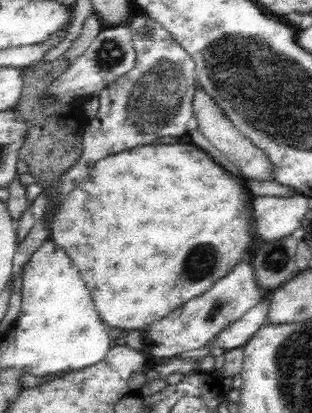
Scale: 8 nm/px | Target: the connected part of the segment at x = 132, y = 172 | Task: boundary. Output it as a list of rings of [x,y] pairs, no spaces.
[[[173,144],[173,146],[143,145],[131,149],[129,152],[102,158],[101,162],[97,161],[97,166],[91,170],[91,176],[79,188],[75,188],[71,194],[62,197],[60,209],[52,220],[51,239],[57,245],[63,246],[69,252],[69,256],[73,258],[73,262],[79,266],[79,274],[81,274],[83,282],[87,284],[87,288],[93,296],[93,302],[97,306],[96,310],[101,314],[100,318],[105,322],[105,325],[110,329],[119,328],[128,332],[141,332],[151,322],[158,322],[173,310],[181,308],[185,302],[210,290],[209,286],[213,286],[239,261],[251,255],[251,226],[249,224],[252,223],[252,220],[253,215],[250,211],[247,212],[247,206],[245,206],[245,192],[243,192],[241,184],[235,182],[235,178],[229,172],[225,172],[221,166],[217,166],[205,152],[197,150],[193,144],[187,144],[187,146],[183,146],[183,144]]]

